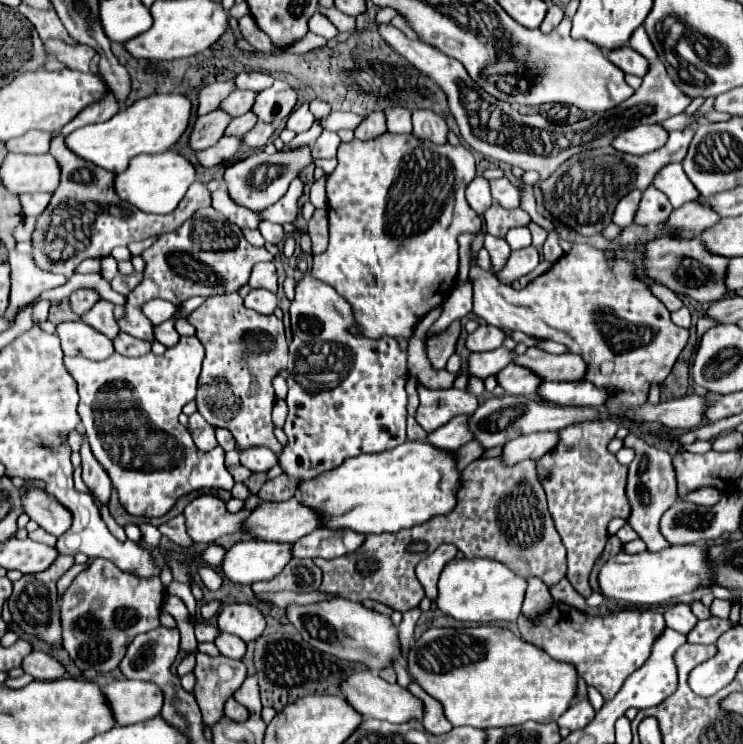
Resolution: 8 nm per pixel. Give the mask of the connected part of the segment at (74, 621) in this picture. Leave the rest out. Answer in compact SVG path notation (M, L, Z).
M93 559L85 571L81 571L69 589L65 591L65 597L61 599L61 629L63 629L63 649L69 653L73 663L79 669L93 667L99 673L113 671L125 651L127 645L133 641L135 635L147 633L149 629L155 629L159 625L159 613L161 613L161 599L165 591L161 587L159 579L139 579L131 573L125 573L117 569L111 561L105 559Z

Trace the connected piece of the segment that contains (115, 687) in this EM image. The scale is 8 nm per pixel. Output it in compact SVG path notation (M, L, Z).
M121 679L103 687L103 697L117 725L133 725L159 715L163 693L153 683Z

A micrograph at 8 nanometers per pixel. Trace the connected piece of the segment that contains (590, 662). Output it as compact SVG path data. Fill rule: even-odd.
M563 603L553 605L537 625L531 625L523 615L519 615L517 625L525 641L537 645L557 661L575 665L579 677L585 679L587 685L597 687L605 699L613 697L625 679L649 659L653 641L657 641L667 627L663 615L657 611L635 609L617 611L607 617L589 617Z

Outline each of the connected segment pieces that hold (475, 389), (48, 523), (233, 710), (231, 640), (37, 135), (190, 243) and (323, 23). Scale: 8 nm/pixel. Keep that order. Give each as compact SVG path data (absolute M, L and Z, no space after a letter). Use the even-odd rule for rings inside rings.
M469 377L469 385L467 385L467 391L469 391L471 395L475 395L477 399L483 399L483 397L485 397L483 379L479 379L479 377Z
M25 487L23 509L29 519L33 519L39 527L43 527L55 537L63 535L73 523L73 513L63 507L53 495L49 495L43 487Z
M231 697L231 699L225 703L225 717L229 717L231 721L241 723L241 721L247 719L247 709L245 709L243 705L239 705L239 703Z
M219 633L215 639L215 645L225 657L231 657L231 659L241 659L245 653L245 643L239 637L233 637L229 633Z
M29 131L17 139L11 139L5 143L9 153L29 153L29 155L37 155L37 153L47 153L49 151L49 143L51 143L51 133L45 131Z
M213 207L199 209L177 231L161 235L149 249L141 253L141 257L145 259L143 279L129 293L127 303L123 307L125 309L123 323L121 319L117 319L117 325L121 331L145 341L153 341L155 337L153 337L153 323L141 311L143 303L151 299L183 303L195 295L211 297L219 293L233 293L249 281L255 263L273 259L273 255L265 247L253 247L251 243L247 243L241 229L235 223L227 221Z
M319 11L309 19L309 29L317 35L323 35L325 39L335 39L339 35L339 29Z

